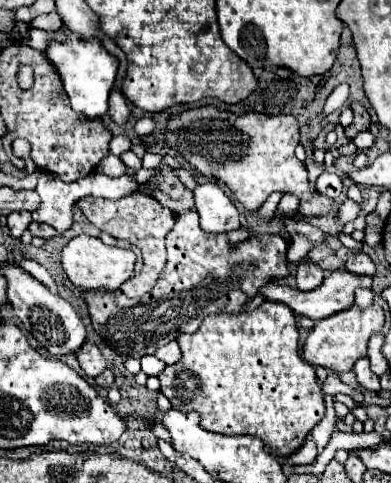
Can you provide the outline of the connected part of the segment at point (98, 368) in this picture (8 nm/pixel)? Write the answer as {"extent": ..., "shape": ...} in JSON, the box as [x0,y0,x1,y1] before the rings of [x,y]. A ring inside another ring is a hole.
{"extent":[76,342,106,378],"shape":[[[84,342],[78,348],[76,360],[80,362],[80,368],[84,370],[84,374],[90,376],[90,378],[96,378],[98,374],[102,374],[106,370],[106,362],[104,362],[98,346],[92,344],[92,342]]]}

